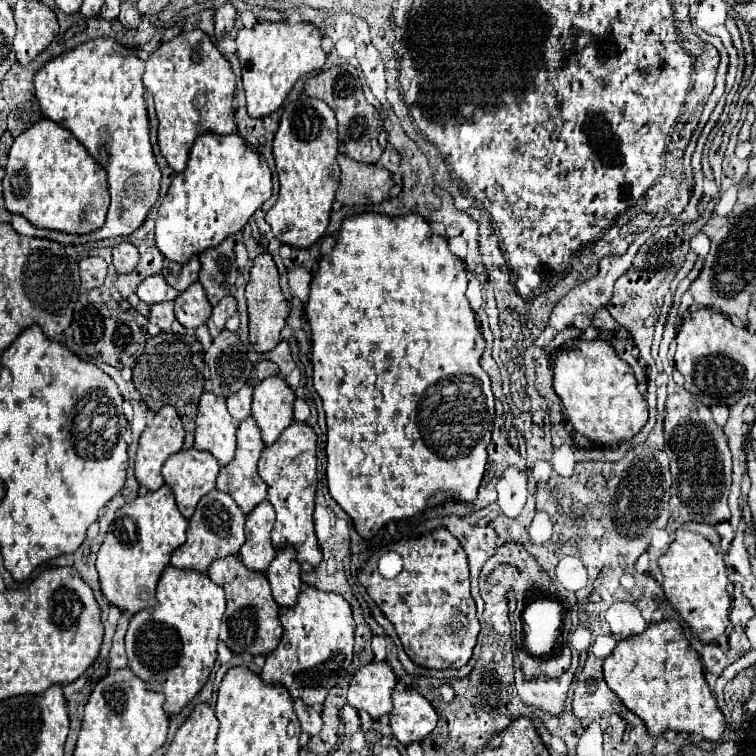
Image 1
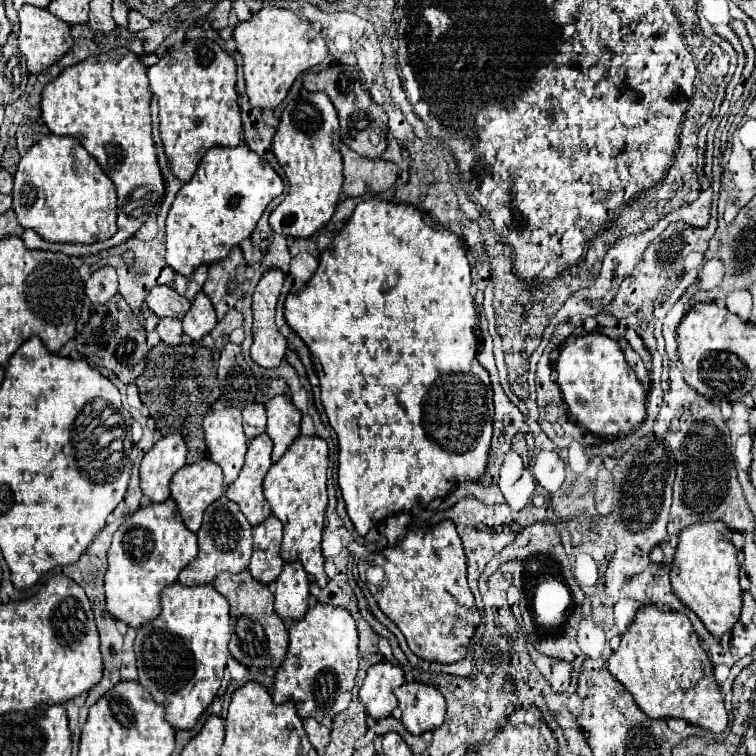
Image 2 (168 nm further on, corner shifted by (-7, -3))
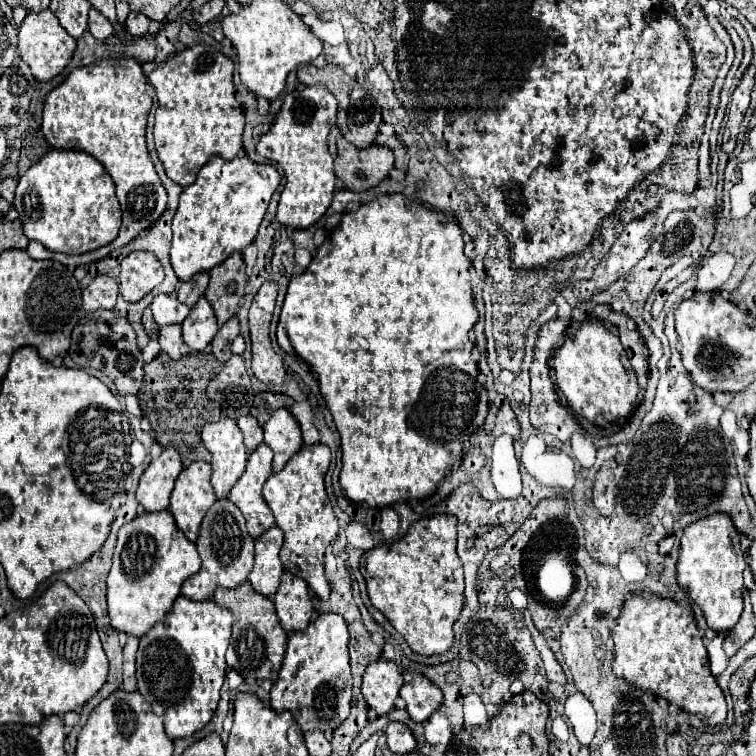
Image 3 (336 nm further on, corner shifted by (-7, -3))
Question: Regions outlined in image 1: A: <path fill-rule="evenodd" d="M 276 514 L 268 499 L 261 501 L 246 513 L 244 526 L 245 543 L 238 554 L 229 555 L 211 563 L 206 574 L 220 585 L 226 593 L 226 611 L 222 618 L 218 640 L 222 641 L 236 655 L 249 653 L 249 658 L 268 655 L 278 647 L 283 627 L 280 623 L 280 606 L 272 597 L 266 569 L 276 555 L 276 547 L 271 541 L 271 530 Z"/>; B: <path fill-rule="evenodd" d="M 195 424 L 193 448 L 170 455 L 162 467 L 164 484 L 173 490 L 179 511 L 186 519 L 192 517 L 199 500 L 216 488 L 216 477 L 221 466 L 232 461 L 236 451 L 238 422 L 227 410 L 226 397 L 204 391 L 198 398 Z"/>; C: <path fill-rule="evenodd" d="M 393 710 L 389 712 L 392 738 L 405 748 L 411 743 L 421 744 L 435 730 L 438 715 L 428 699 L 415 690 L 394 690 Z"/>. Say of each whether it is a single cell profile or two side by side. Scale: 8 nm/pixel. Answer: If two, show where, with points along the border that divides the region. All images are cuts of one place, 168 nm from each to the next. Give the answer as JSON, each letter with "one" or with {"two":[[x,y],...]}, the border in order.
{"A":{"two":[[238,554],[237,556],[246,566],[253,570],[265,572]]},"B":{"two":[[193,448],[208,451],[221,465]]},"C":"one"}

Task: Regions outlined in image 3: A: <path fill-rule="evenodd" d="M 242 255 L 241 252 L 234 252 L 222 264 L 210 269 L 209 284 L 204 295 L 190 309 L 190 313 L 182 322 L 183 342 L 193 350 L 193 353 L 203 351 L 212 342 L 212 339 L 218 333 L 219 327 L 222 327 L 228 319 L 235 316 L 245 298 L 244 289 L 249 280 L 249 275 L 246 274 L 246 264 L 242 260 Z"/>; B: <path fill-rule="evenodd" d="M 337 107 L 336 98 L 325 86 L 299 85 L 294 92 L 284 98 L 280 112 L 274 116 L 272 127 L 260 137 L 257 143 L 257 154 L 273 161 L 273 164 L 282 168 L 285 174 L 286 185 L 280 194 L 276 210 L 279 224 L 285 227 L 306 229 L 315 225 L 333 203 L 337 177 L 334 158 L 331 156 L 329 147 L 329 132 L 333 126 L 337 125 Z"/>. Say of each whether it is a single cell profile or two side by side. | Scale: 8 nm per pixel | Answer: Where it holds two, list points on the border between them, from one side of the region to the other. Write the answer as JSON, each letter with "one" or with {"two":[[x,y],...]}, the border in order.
{"A":{"two":[[204,295],[211,306],[218,327]]},"B":"one"}

